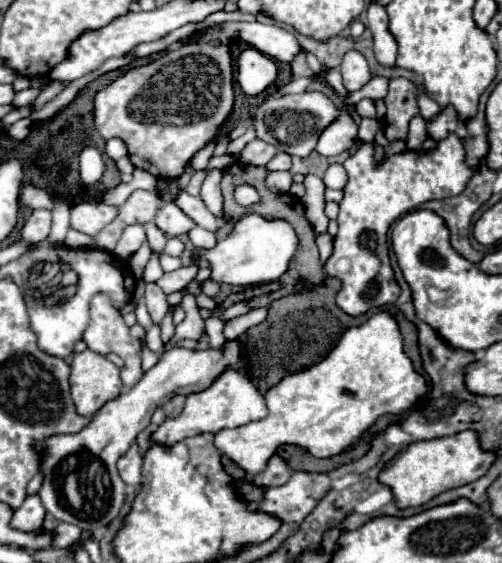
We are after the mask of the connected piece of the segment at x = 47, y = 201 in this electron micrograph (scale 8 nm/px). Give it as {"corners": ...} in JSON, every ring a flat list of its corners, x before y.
{"corners":[[34,183,24,185,24,189,20,193,20,203,30,209,42,209,42,207,52,209,54,207,54,199,46,191,38,189]]}

